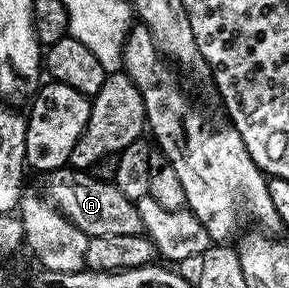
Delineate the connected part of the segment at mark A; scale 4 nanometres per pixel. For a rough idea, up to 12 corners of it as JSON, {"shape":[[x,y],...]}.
{"shape":[[51,170],[46,201],[88,237],[143,233],[138,203],[93,173]]}

